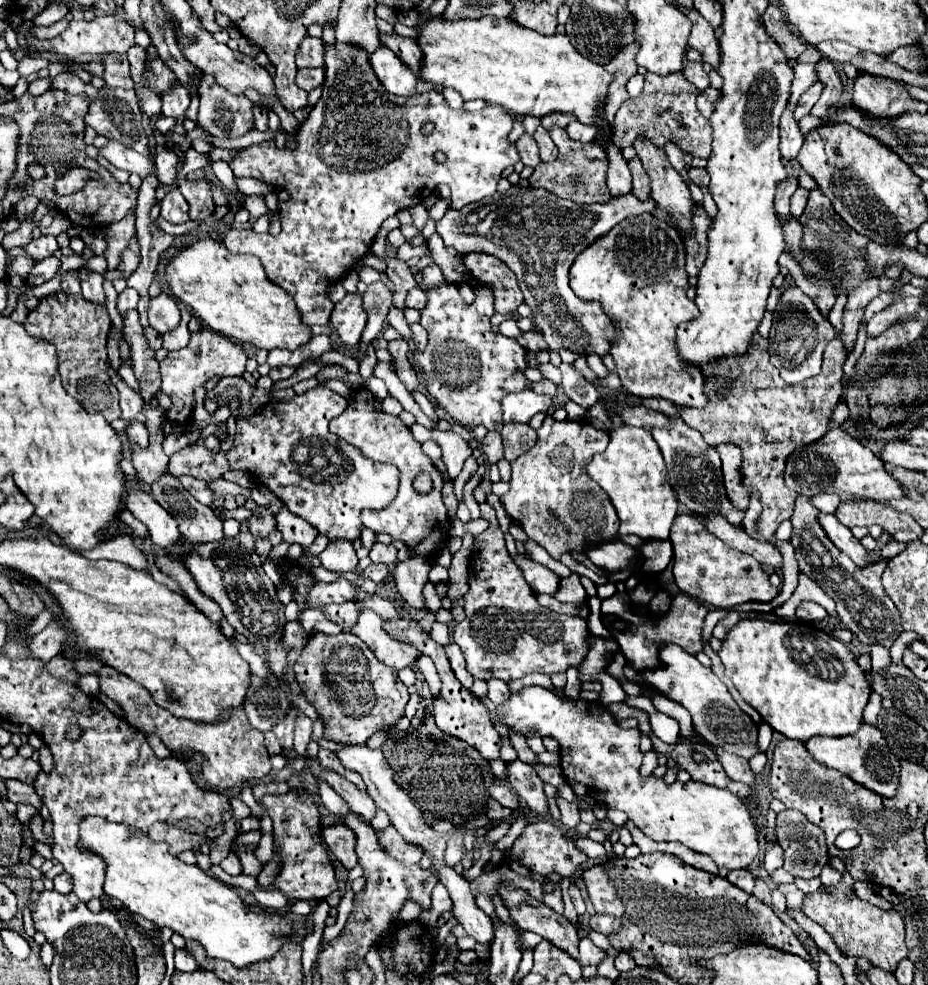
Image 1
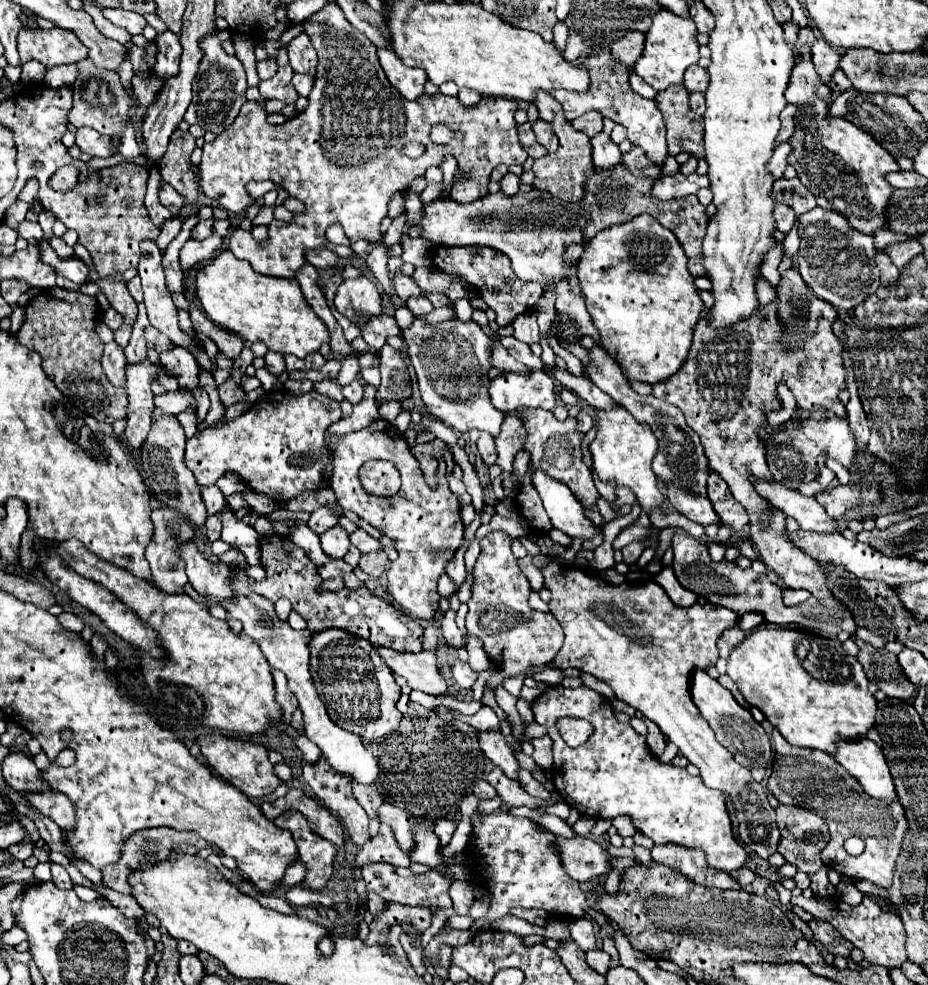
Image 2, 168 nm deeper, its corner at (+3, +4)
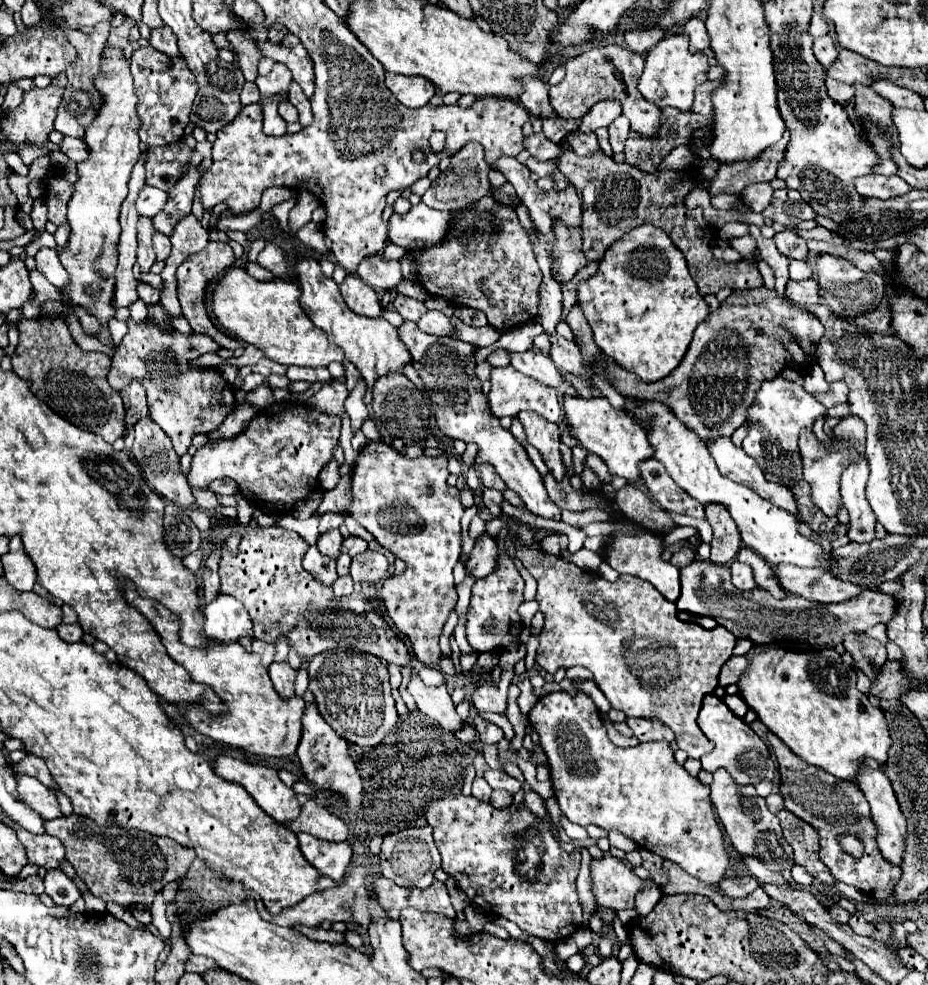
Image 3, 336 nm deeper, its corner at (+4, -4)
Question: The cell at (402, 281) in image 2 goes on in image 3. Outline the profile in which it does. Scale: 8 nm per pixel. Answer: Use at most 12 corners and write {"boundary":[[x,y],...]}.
{"boundary":[[404,295],[394,309],[408,321],[418,321],[428,311],[422,301]]}

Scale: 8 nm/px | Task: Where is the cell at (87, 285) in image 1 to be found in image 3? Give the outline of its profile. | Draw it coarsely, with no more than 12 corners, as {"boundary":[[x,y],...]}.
{"boundary":[[56,249],[36,253],[38,269],[52,285],[66,285],[68,273]]}

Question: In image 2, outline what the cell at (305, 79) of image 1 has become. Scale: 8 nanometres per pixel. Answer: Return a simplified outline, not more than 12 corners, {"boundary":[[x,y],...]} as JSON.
{"boundary":[[295,73],[291,83],[299,95],[307,97],[313,87],[311,75]]}

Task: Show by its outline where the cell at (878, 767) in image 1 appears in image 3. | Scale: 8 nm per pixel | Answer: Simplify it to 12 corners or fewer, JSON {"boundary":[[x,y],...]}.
{"boundary":[[884,771],[858,775],[878,849],[900,867],[906,817]]}

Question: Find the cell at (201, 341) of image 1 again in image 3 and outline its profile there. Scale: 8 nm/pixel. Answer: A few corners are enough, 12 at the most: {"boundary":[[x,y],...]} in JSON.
{"boundary":[[212,241],[178,267],[178,299],[192,331],[234,351],[212,323],[206,285],[234,265],[232,247]]}

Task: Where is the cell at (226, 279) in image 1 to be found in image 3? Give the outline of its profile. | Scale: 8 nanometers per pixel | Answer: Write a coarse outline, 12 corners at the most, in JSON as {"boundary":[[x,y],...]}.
{"boundary":[[232,267],[214,289],[220,327],[282,365],[344,351],[300,307],[300,287]]}

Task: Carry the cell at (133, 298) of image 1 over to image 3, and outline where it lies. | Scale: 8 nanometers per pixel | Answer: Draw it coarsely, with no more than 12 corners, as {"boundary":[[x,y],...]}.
{"boundary":[[138,285],[138,297],[146,305],[160,303],[160,291],[146,285]]}

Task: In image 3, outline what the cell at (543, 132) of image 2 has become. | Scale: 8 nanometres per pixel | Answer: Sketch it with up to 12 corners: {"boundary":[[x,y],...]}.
{"boundary":[[544,119],[544,135],[560,143],[566,133],[578,131],[580,121]]}

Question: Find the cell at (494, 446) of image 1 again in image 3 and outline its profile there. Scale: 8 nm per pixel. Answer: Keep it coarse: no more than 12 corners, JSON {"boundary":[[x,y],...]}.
{"boundary":[[488,463],[478,467],[484,487],[498,491],[506,483],[498,479],[498,473]]}

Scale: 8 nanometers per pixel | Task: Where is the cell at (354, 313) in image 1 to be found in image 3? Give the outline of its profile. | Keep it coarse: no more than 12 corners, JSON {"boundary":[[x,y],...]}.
{"boundary":[[358,275],[340,285],[344,303],[358,315],[378,317],[380,301]]}

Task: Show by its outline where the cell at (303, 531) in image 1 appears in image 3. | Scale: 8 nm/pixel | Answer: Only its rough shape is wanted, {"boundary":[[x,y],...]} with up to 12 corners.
{"boundary":[[316,547],[304,555],[304,569],[324,585],[338,579],[336,561]]}

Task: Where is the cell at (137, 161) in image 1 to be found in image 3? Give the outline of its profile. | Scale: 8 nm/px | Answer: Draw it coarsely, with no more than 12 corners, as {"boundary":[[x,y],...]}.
{"boundary":[[64,137],[60,151],[72,161],[88,157],[86,145],[78,137]]}

